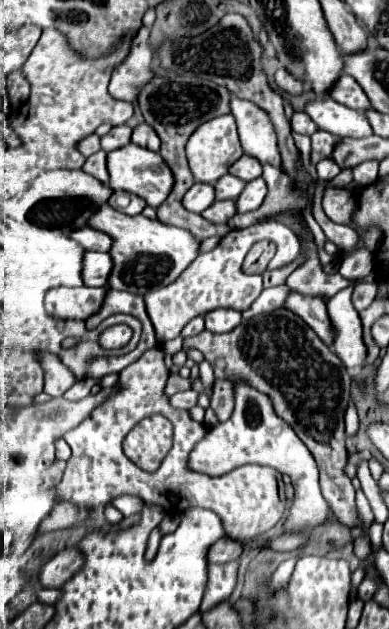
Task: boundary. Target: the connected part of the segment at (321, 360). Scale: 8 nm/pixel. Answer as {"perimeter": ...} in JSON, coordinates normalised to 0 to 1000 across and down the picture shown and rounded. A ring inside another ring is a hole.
{"perimeter":[[[735,490],[622,509],[596,528],[550,531],[519,525],[473,541],[473,553],[509,553],[545,579],[555,601],[627,607],[699,636],[725,668],[756,668],[751,680],[802,719],[823,747],[823,776],[859,820],[889,839],[925,836],[915,779],[889,757],[884,655],[900,642],[905,601],[879,572],[812,534],[792,515]]]}

